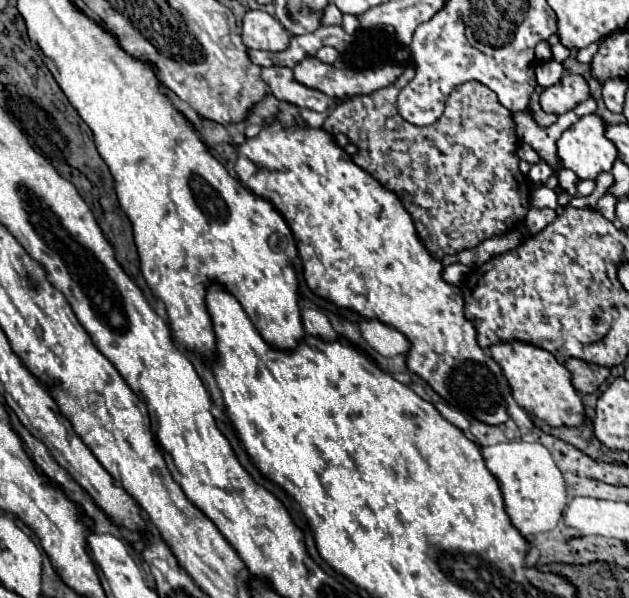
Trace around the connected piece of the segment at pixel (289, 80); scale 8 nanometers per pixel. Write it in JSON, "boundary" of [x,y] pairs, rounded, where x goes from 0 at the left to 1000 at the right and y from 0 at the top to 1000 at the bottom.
{"boundary":[[[431,110],[431,114],[418,114],[418,134],[428,144],[428,154],[450,171],[459,171],[472,181],[485,181],[485,184],[501,184],[501,187],[520,187],[523,184],[523,164],[498,147],[488,147],[482,140],[475,140],[466,130],[466,117],[463,114],[450,114],[450,110]]]}

